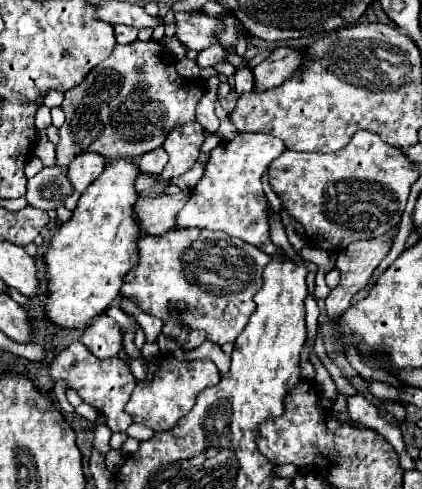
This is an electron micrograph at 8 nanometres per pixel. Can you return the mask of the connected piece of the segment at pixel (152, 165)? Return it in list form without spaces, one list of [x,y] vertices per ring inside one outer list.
[[[154,149],[152,153],[144,153],[138,161],[142,173],[162,173],[164,165],[168,163],[168,153],[164,149]]]

